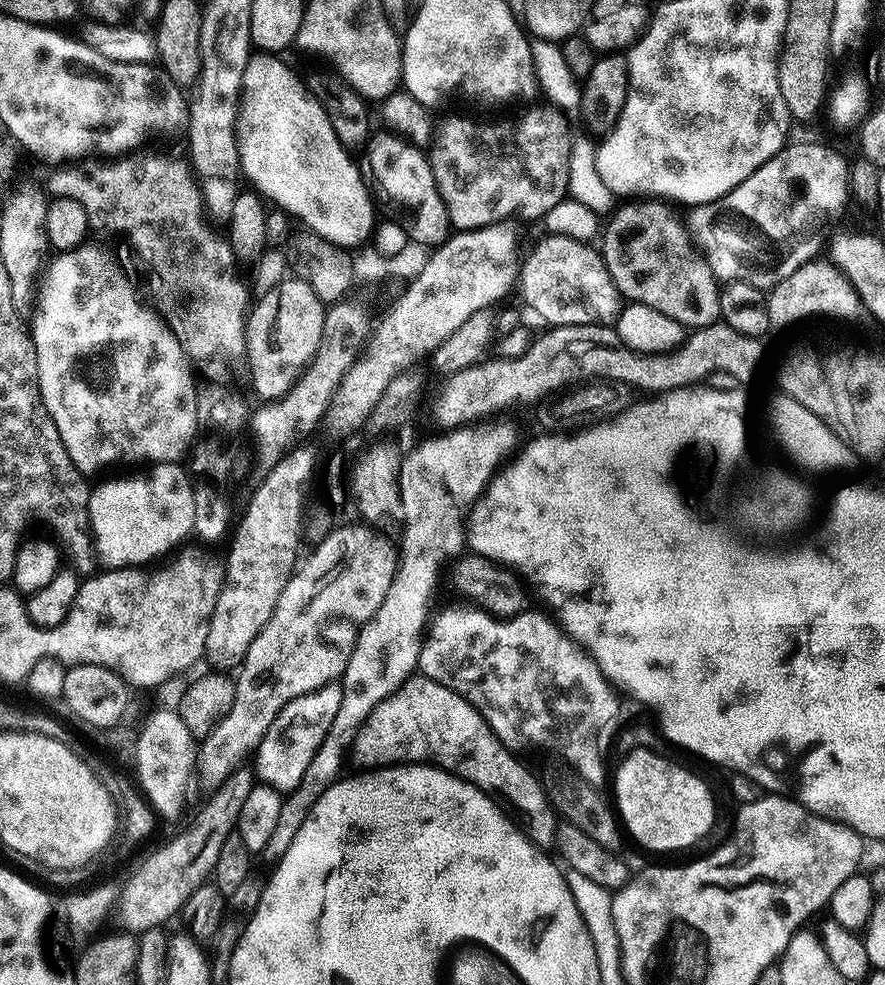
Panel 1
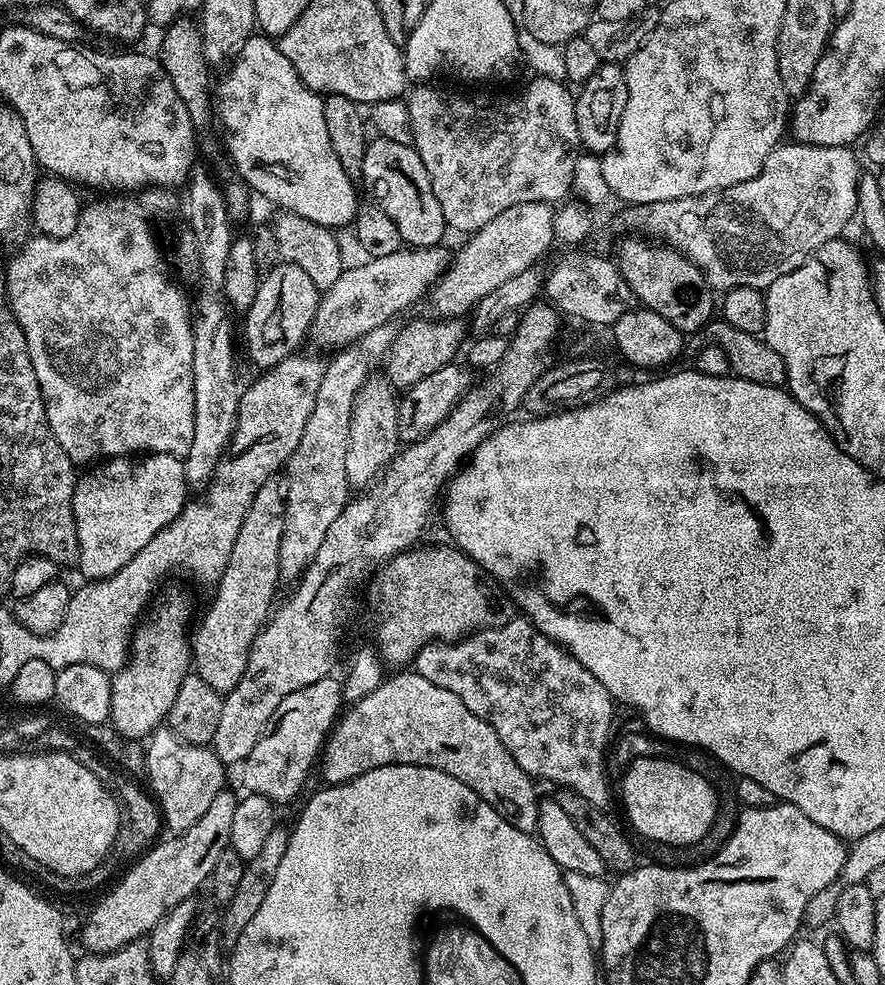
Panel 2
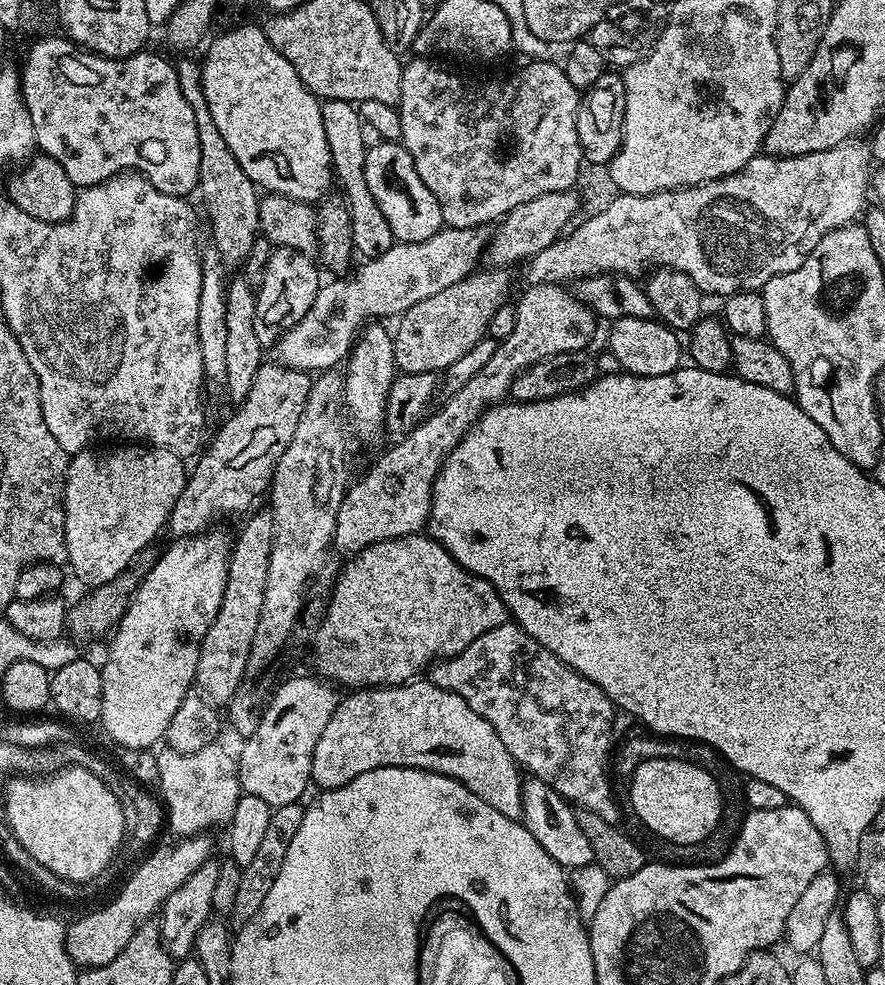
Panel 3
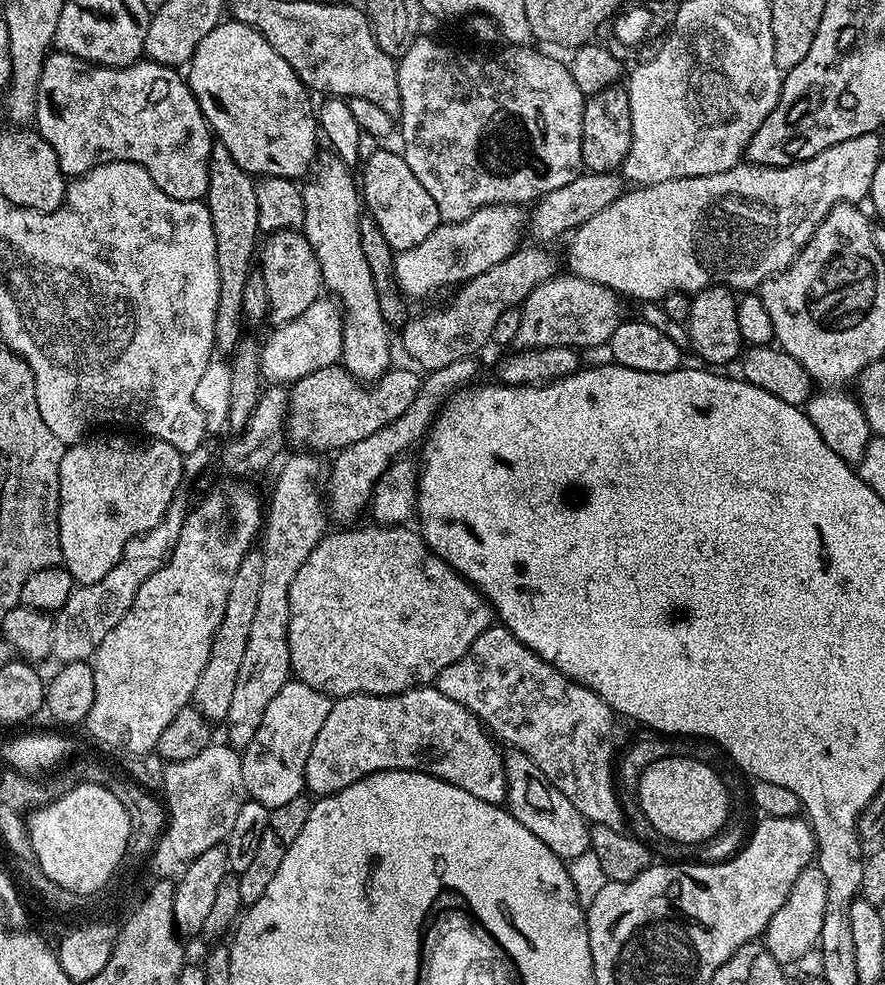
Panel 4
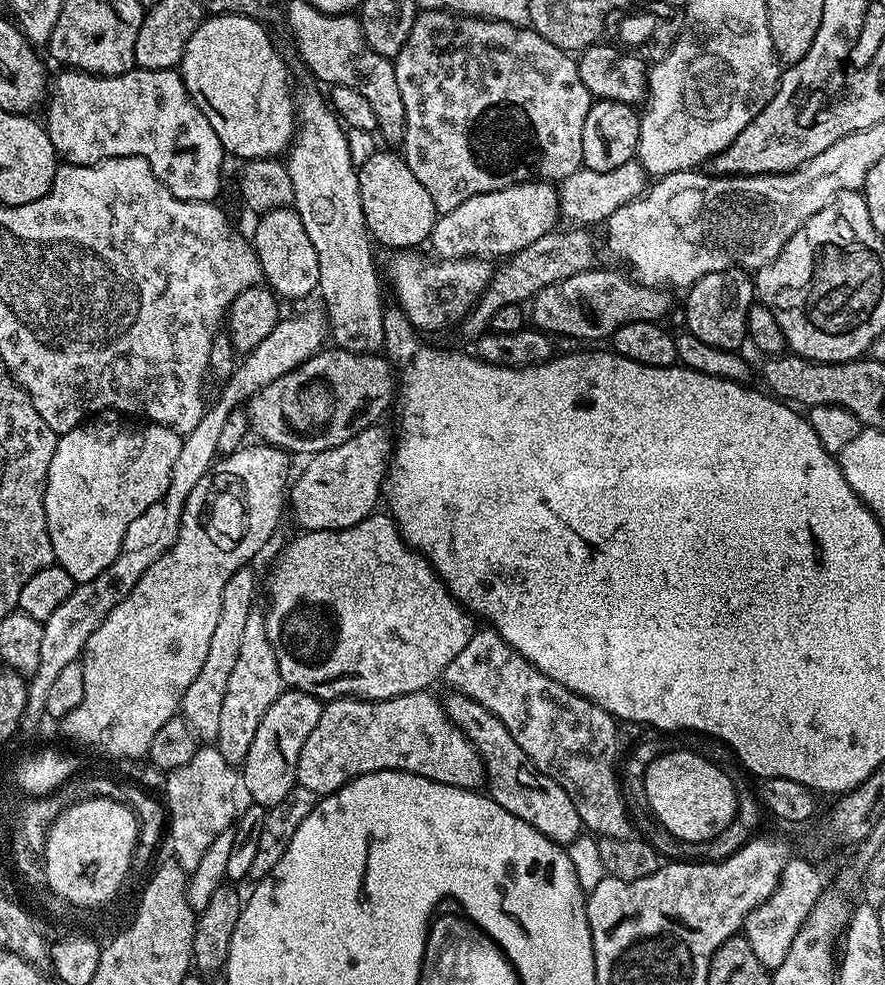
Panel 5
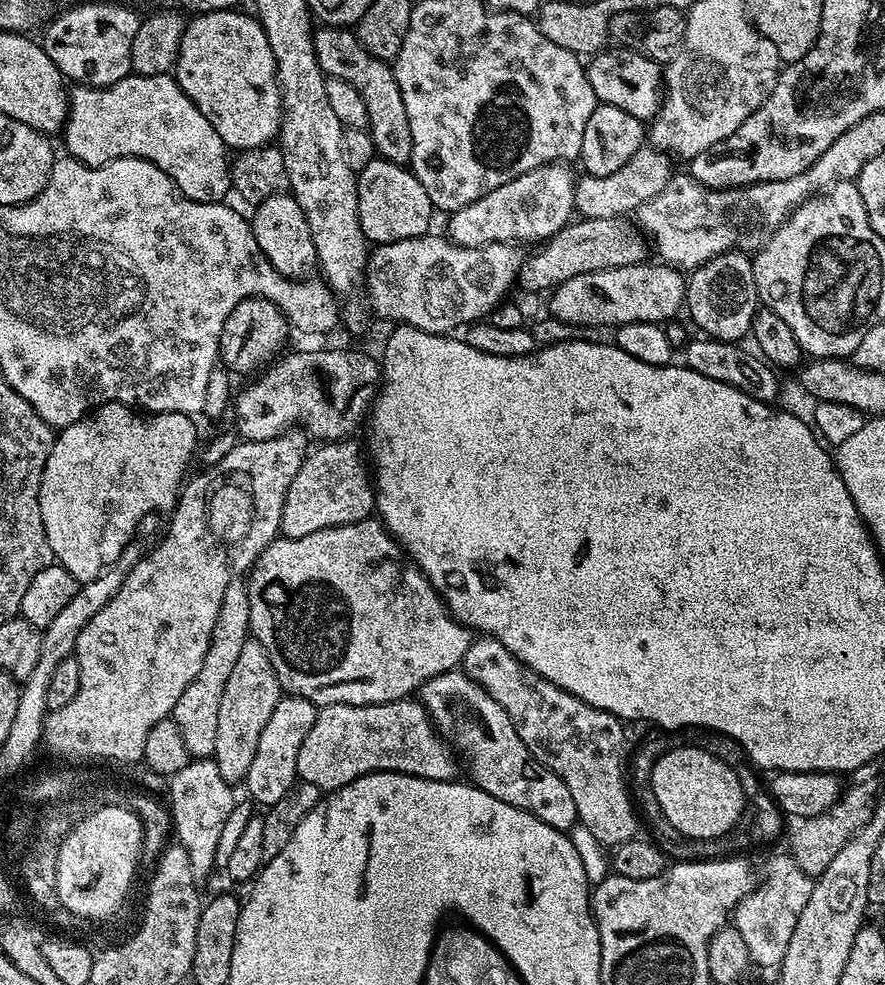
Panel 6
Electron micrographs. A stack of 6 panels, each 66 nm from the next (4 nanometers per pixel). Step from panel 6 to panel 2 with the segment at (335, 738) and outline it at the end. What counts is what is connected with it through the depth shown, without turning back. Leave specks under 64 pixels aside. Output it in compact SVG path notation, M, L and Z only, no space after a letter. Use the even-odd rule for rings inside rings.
M400 670L397 672L400 673L397 676L389 675L374 691L366 694L366 698L355 701L349 707L352 709L349 712L347 709L337 719L332 731L328 733L327 741L322 749L322 759L318 764L318 772L324 775L323 783L328 786L345 784L354 778L358 778L358 774L366 774L378 766L390 766L391 764L426 766L434 770L442 770L442 774L450 774L450 778L458 778L458 782L470 786L470 790L474 790L474 794L478 794L478 798L482 798L482 802L486 802L491 808L498 810L498 814L502 818L506 818L506 822L510 822L510 826L514 826L523 832L535 833L538 826L538 810L540 809L540 800L538 795L536 796L535 786L537 787L537 785L534 783L533 777L528 776L526 770L522 770L522 766L518 766L518 762L514 762L514 754L510 754L510 750L506 750L506 746L502 746L502 738L498 738L494 726L490 726L488 721L478 718L478 714L474 714L474 710L470 710L470 706L466 706L466 702L462 702L462 698L458 698L458 694L450 694L450 690L442 690L442 686L434 686L434 682L426 682L426 678L422 678L414 670Z

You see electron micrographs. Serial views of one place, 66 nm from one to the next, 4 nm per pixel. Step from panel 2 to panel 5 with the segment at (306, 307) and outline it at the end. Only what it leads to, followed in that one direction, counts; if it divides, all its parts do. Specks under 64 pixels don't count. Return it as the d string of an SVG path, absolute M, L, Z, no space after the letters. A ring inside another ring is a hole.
M295 207L276 208L257 220L260 221L256 224L256 233L250 240L260 259L267 287L284 302L300 300L311 292L313 295L320 287L318 254L314 254L314 242L310 242L310 234L306 234L306 226L302 226L302 218Z

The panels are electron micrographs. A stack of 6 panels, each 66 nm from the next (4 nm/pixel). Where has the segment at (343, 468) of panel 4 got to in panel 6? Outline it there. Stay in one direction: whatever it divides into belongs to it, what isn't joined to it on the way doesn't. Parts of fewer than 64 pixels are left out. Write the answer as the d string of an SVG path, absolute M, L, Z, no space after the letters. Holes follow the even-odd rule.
M324 442L305 455L282 506L280 532L287 539L306 538L306 534L322 528L353 524L373 515L376 506L373 481L369 473L368 476L364 473L359 446L348 443L352 442Z

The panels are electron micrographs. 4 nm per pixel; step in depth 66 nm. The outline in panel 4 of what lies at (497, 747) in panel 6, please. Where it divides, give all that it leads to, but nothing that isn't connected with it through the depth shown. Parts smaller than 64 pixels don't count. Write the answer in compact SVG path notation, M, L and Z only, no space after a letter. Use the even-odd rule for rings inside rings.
M508 750L504 752L504 769L506 770L506 786L508 787L508 798L506 807L512 813L530 834L542 838L546 846L555 856L567 862L578 858L578 854L589 851L588 847L588 830L589 821L584 819L584 815L554 786L551 780L534 766L534 762L525 752L519 750Z

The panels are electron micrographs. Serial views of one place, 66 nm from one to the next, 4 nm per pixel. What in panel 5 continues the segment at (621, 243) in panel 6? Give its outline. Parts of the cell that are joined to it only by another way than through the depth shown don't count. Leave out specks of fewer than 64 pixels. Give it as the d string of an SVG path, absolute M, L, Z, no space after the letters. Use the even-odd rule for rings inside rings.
M572 226L569 232L553 230L547 232L538 242L530 242L522 250L503 261L501 268L497 267L492 274L492 281L486 286L479 300L472 306L472 311L464 317L462 329L471 338L479 338L489 331L494 313L502 306L524 304L531 301L546 286L559 280L570 278L574 274L582 274L593 267L596 260L596 244L587 227Z

